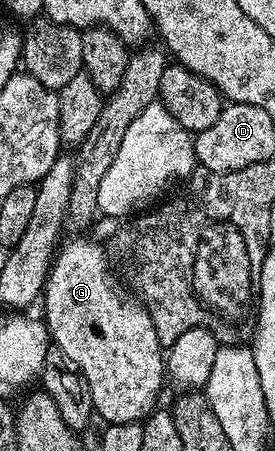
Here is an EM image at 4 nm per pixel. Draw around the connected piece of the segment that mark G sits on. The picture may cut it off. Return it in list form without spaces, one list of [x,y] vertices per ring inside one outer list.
[[[72,238],[65,246],[63,243],[48,267],[48,278],[42,291],[43,302],[42,318],[47,325],[51,345],[79,370],[90,388],[93,411],[99,417],[101,414],[108,424],[140,422],[147,418],[157,405],[160,385],[166,382],[166,354],[158,340],[158,332],[154,332],[154,320],[150,320],[148,309],[118,281],[105,247],[88,238]]]

